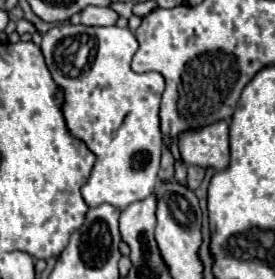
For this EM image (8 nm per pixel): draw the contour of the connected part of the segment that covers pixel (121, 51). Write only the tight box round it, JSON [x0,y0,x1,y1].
[40,23,164,209]

